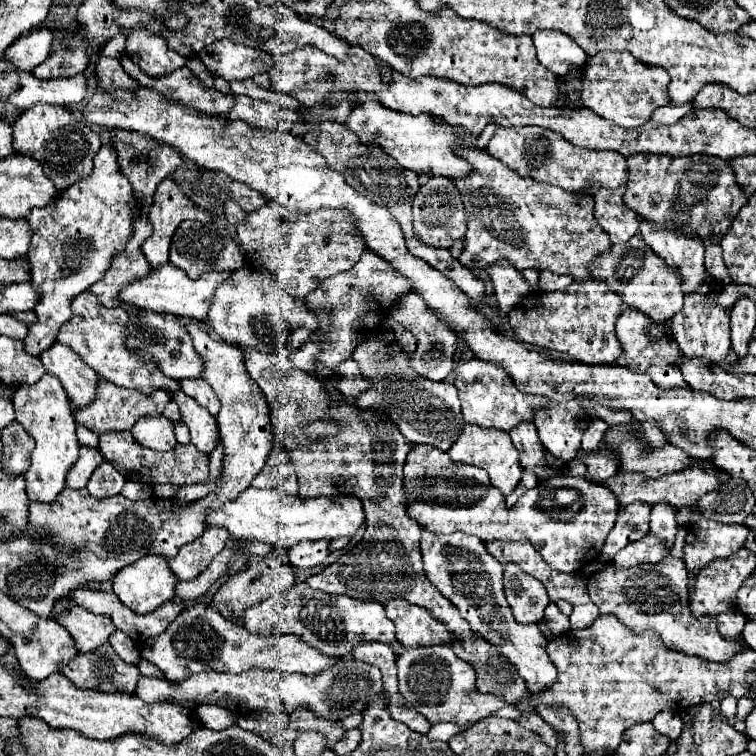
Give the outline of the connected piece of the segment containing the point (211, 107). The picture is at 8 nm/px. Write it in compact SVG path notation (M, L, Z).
M122 57L122 67L140 85L154 89L168 99L174 99L174 101L182 99L182 103L186 103L190 109L198 113L222 115L222 113L228 113L230 107L234 105L234 93L220 93L214 87L206 89L202 81L188 67L182 67L164 79L146 77L146 73L142 73L128 57Z

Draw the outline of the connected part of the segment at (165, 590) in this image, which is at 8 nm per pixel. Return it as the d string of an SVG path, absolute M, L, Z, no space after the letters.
M142 557L142 561L136 561L134 565L126 565L126 569L120 569L112 579L112 591L134 613L150 613L152 609L164 605L166 601L172 601L174 585L176 577L170 571L164 557Z

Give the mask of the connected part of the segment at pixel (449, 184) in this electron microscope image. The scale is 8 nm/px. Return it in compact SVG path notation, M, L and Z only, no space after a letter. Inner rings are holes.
M432 177L428 179L412 203L412 221L414 233L422 243L432 247L450 247L454 241L460 241L466 233L466 211L462 205L462 197L454 187L454 181L448 177Z

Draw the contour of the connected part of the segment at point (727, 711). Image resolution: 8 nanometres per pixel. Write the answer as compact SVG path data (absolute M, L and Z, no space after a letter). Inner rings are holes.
M726 695L724 699L720 699L720 709L726 719L732 719L736 715L736 699L732 695Z

